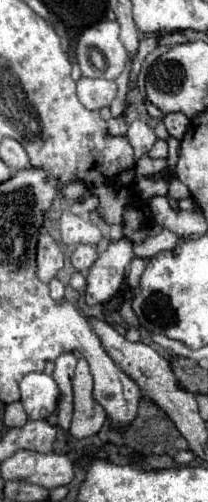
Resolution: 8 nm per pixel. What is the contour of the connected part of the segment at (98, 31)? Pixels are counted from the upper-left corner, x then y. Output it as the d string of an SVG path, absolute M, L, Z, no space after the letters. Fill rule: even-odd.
M100 22L88 30L84 30L76 42L76 58L86 78L104 78L116 80L126 64L126 48L120 42L120 26L118 22ZM98 48L106 58L106 70L96 70L90 62L90 50Z

